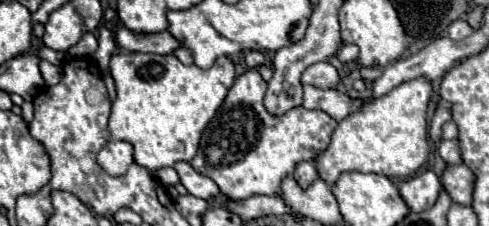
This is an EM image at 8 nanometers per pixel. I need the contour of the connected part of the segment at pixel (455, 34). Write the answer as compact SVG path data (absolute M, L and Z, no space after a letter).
M457 19L449 25L449 37L451 39L465 39L473 33L473 29L469 27L469 23L465 19Z

